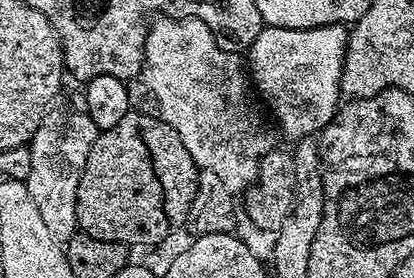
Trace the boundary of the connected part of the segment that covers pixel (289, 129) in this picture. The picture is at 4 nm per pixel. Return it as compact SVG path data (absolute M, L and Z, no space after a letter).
M328 24L328 25L327 25L327 26L319 26L319 27L318 27L318 28L271 28L271 27L268 27L268 26L265 26L265 27L262 27L262 29L261 29L261 33L260 33L260 34L259 34L259 38L255 38L255 42L254 42L254 43L253 43L253 44L252 44L252 46L250 46L250 47L249 47L249 48L248 48L248 50L247 50L247 72L248 72L248 75L249 75L249 76L250 76L250 77L251 77L251 84L252 84L252 87L253 87L253 88L254 88L254 89L255 89L255 92L256 92L256 95L257 95L257 96L258 96L258 97L260 97L260 99L261 99L261 100L262 100L262 101L263 101L263 104L264 104L264 100L263 100L263 99L265 99L265 104L266 104L266 105L265 105L265 104L264 104L264 107L265 107L265 108L266 108L266 109L268 109L268 108L267 108L267 107L269 107L269 108L270 108L270 110L271 110L271 111L273 111L273 116L274 116L274 117L273 117L273 116L272 116L272 119L273 119L273 120L274 120L274 121L275 121L275 124L276 124L276 120L275 120L275 119L277 119L277 124L278 124L278 125L277 125L277 124L276 124L276 127L277 127L277 128L278 128L278 129L279 129L279 132L280 132L280 128L279 128L279 127L281 127L281 132L282 132L282 134L283 134L283 135L285 135L285 136L290 136L290 138L291 138L291 139L290 139L290 141L293 141L293 142L296 142L296 141L298 141L298 140L303 140L303 139L306 139L306 138L313 138L313 137L316 137L316 136L317 136L317 135L318 135L318 134L320 134L320 133L322 133L322 132L324 132L324 130L325 130L325 128L326 128L326 126L327 126L327 125L329 125L329 124L330 124L330 122L332 122L332 120L333 120L333 117L334 117L334 116L336 116L336 115L337 115L337 110L338 110L338 107L339 107L339 105L340 105L340 104L341 104L341 103L342 103L342 100L343 100L343 93L342 93L342 90L341 90L341 86L340 86L340 83L341 83L341 71L342 71L342 70L343 70L343 62L344 62L344 61L345 61L345 51L346 51L346 50L347 50L347 42L348 42L348 41L349 41L349 28L348 28L348 27L346 27L346 25L344 25L344 24Z

